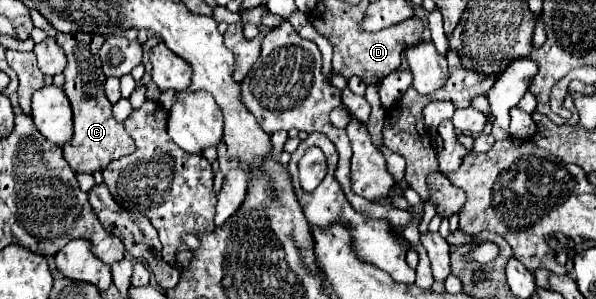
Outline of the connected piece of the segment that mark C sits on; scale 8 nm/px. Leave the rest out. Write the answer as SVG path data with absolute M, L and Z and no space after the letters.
M76 32L76 34L58 34L56 42L68 56L68 66L64 68L66 82L62 86L64 94L68 96L74 112L74 138L64 146L64 158L76 172L88 172L104 170L112 160L118 160L122 156L132 154L134 142L130 134L124 130L124 124L116 122L112 118L112 104L104 96L104 72L100 62L100 48L104 44L102 34L88 34L88 32Z

